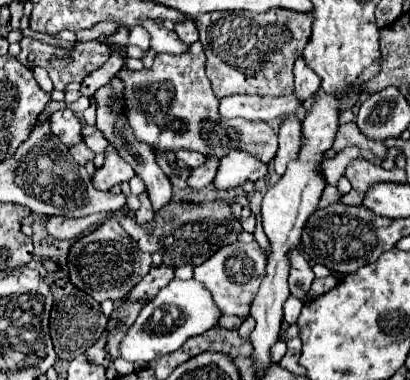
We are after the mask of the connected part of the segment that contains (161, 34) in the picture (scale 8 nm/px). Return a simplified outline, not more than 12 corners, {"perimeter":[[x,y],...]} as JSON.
{"perimeter":[[154,20],[140,22],[156,54],[178,56],[188,46]]}

